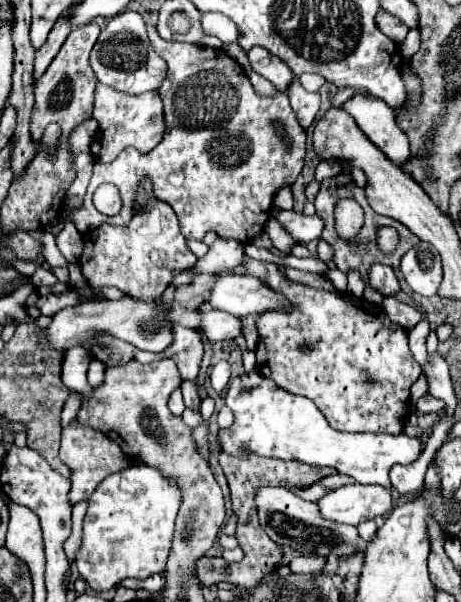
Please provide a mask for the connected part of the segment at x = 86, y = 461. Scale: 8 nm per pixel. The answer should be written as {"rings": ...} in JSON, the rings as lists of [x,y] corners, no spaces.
{"rings":[[[73,420],[73,424],[63,430],[59,458],[71,470],[71,476],[69,476],[69,480],[71,480],[69,502],[71,504],[87,500],[103,478],[131,466],[131,460],[119,450],[119,446],[115,442],[111,442],[109,438],[103,438],[103,434],[91,434],[91,430],[83,430],[83,426],[77,424],[77,420]]]}

